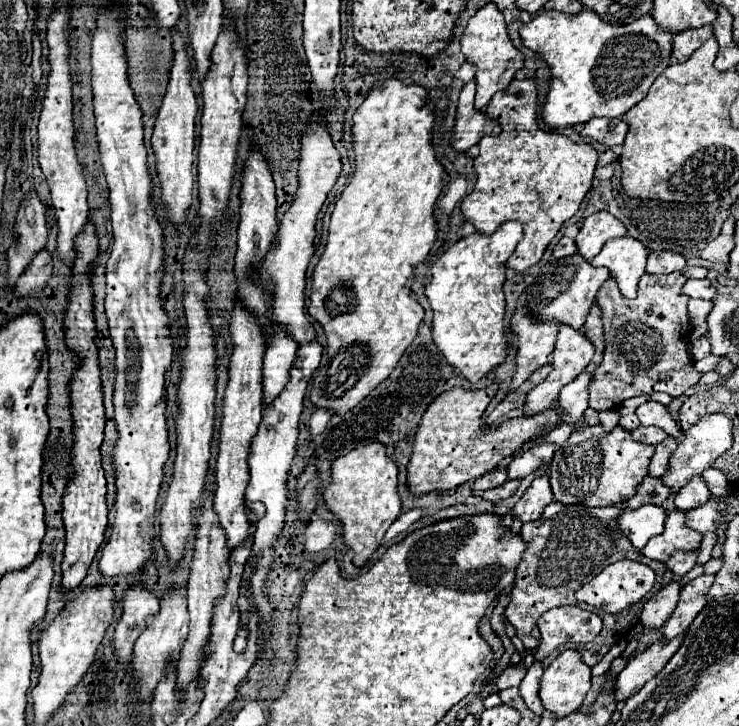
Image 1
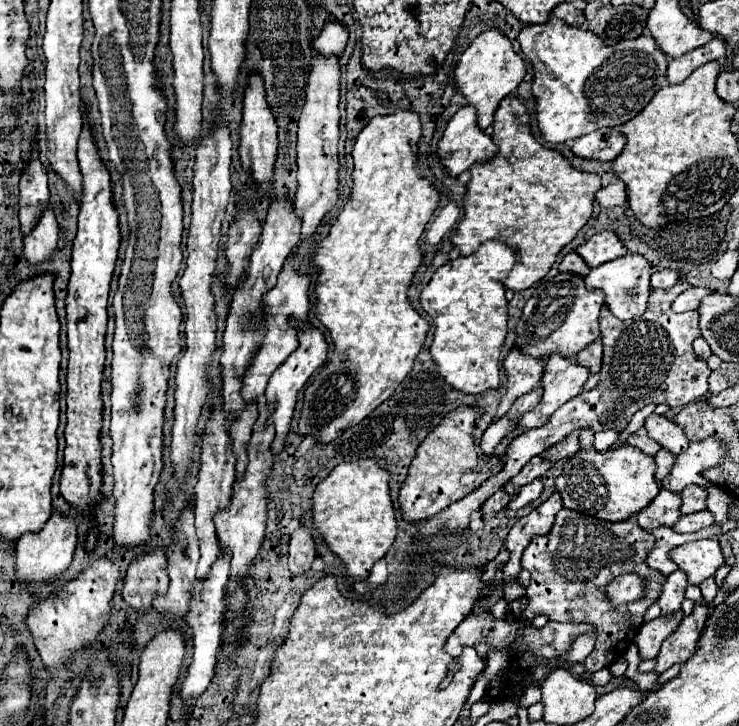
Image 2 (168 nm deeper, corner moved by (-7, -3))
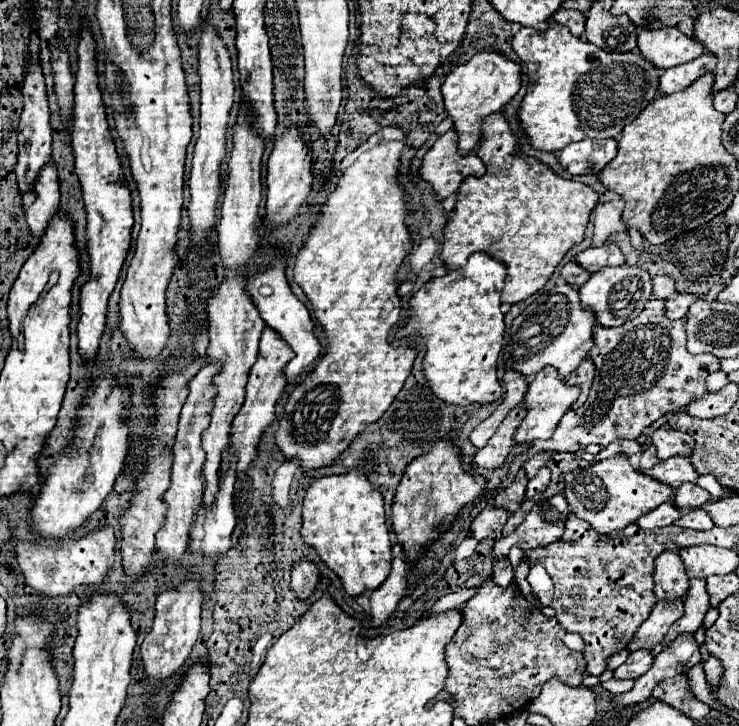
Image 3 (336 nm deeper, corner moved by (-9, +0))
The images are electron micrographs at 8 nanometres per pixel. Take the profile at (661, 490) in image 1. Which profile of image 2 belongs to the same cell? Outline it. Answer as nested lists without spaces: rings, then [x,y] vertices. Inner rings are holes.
[[[660,490],[652,504],[638,514],[638,524],[644,530],[652,530],[658,526],[672,526],[676,524],[678,518],[680,518],[680,496],[668,490]]]

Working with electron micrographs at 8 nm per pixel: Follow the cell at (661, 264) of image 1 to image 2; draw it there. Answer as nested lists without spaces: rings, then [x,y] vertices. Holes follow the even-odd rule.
[[[658,270],[652,274],[650,286],[652,288],[670,288],[678,280],[678,272],[674,270]]]

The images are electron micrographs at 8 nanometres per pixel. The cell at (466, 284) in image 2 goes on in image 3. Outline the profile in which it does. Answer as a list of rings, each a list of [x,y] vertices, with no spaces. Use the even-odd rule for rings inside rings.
[[[474,253],[470,255],[468,263],[460,269],[448,271],[442,277],[432,277],[428,283],[424,283],[414,297],[410,299],[412,315],[408,323],[396,333],[396,337],[404,337],[410,333],[420,333],[426,339],[426,355],[424,355],[424,375],[444,401],[452,401],[456,405],[468,405],[468,403],[492,403],[500,399],[502,387],[496,377],[496,361],[502,349],[504,339],[504,315],[500,311],[500,291],[504,289],[504,277],[506,277],[506,263],[500,259],[494,259],[486,253]]]

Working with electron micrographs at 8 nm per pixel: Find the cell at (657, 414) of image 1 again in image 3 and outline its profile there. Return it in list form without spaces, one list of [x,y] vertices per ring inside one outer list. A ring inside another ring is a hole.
[[[664,425],[652,433],[652,443],[658,449],[660,461],[664,461],[672,455],[690,455],[694,449],[694,437],[692,435],[678,431],[678,429],[672,429],[668,425]]]

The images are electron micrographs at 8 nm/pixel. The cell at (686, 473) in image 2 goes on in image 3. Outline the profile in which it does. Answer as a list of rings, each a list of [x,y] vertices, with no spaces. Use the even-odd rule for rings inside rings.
[[[674,455],[666,461],[660,461],[658,465],[654,465],[648,471],[642,471],[666,485],[670,485],[672,489],[678,489],[682,483],[696,483],[698,481],[698,473],[694,469],[694,463],[690,463],[688,455]]]

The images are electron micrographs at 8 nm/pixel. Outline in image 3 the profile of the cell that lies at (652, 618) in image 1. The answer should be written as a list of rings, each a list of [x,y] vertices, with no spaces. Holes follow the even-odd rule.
[[[638,649],[638,651],[630,653],[628,659],[614,671],[614,677],[636,679],[642,673],[646,673],[646,669],[650,669],[652,661],[654,661],[654,655],[650,649]]]

